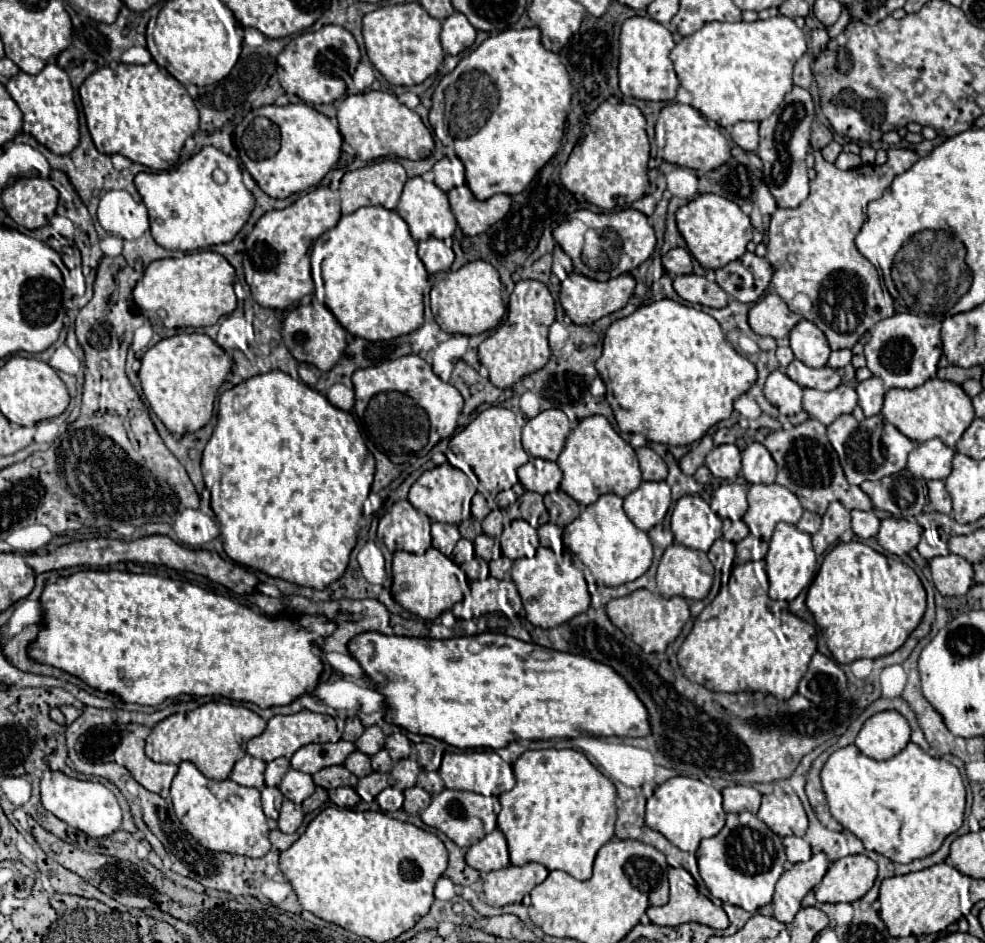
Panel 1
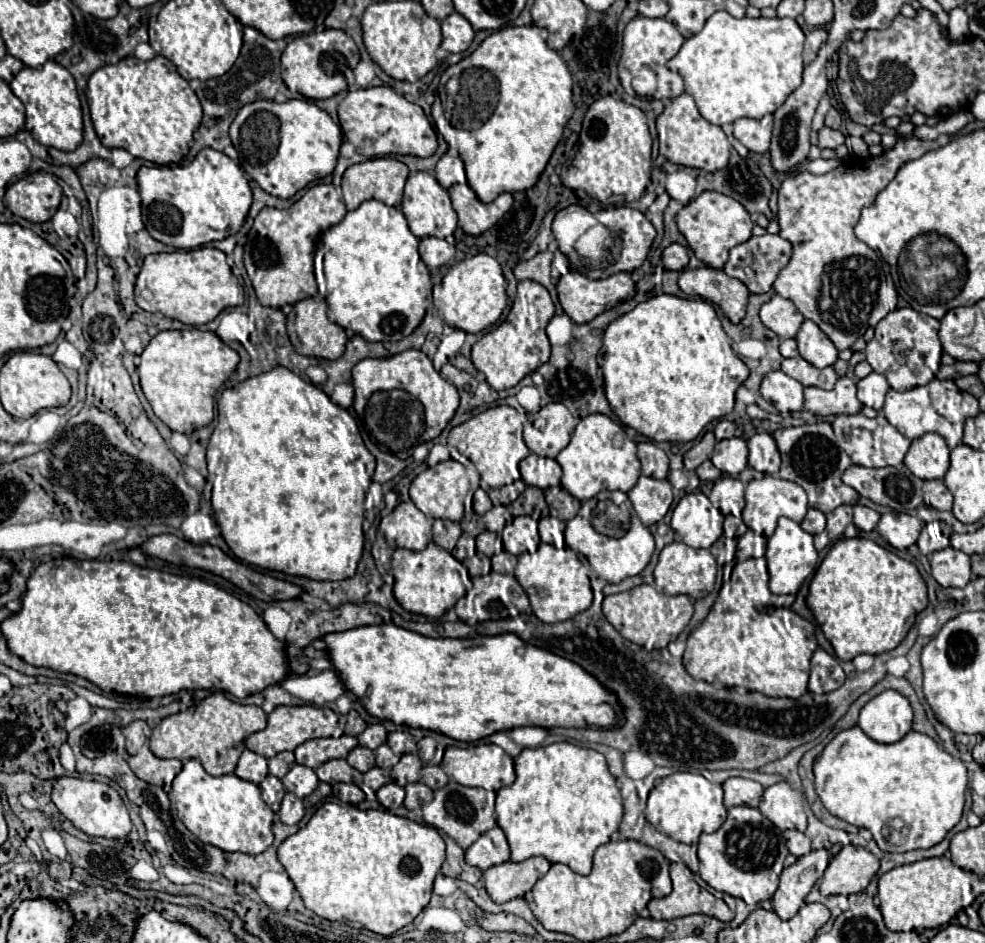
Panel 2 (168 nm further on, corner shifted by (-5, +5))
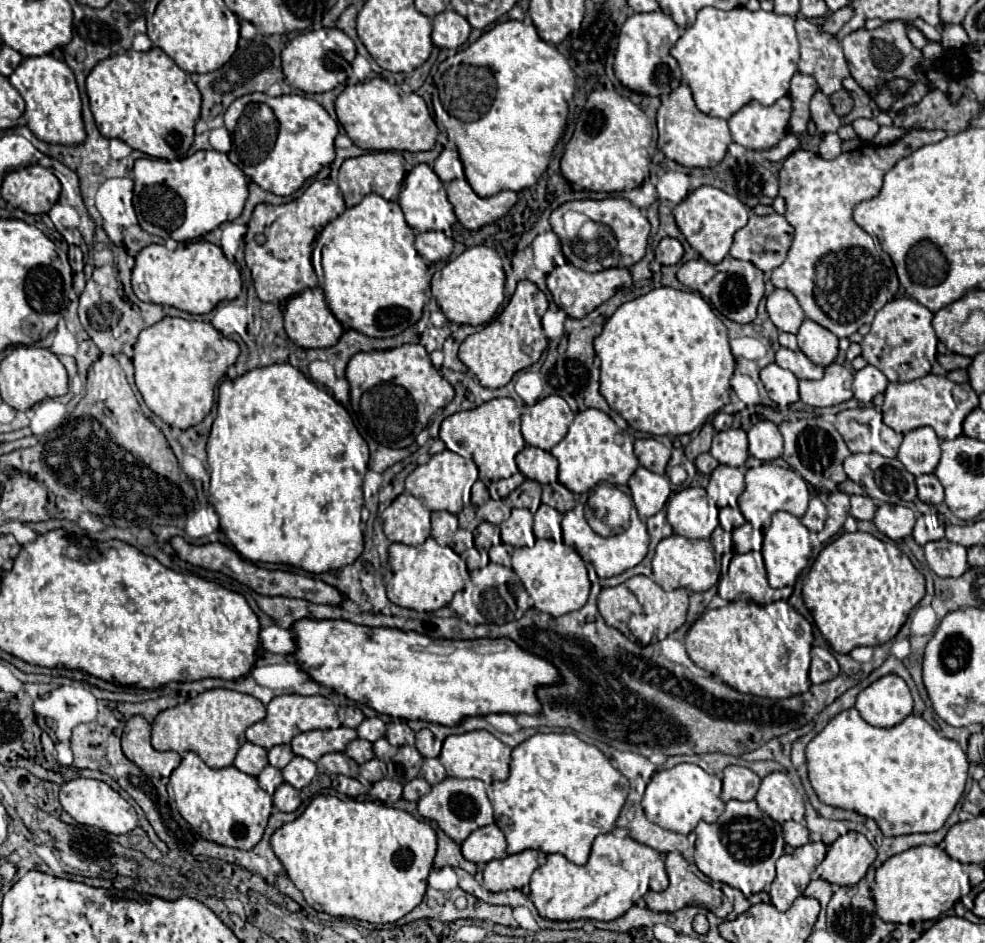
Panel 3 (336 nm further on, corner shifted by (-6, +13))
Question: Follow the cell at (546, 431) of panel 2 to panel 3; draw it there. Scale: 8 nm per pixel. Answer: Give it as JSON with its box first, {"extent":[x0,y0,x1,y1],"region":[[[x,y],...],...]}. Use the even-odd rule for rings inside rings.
{"extent":[521,395,573,451],"region":[[[549,395],[531,407],[525,407],[521,415],[521,433],[527,445],[551,451],[565,435],[573,421],[573,413],[559,395]]]}

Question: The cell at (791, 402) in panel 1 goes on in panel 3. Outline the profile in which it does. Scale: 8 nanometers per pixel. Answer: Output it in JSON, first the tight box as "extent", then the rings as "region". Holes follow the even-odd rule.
{"extent":[761,363,799,405],"region":[[[771,363],[767,367],[761,369],[761,381],[769,393],[769,397],[779,405],[791,405],[795,401],[799,401],[799,387],[797,387],[797,377],[779,367],[777,363]]]}

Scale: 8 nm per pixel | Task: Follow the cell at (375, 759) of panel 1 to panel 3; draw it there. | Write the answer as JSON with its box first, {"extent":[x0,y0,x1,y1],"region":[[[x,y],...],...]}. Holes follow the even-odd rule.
{"extent":[373,737,397,761],"region":[[[385,737],[377,739],[377,741],[373,743],[373,749],[375,749],[375,757],[377,757],[379,761],[389,761],[389,759],[397,753],[397,747],[393,747]]]}

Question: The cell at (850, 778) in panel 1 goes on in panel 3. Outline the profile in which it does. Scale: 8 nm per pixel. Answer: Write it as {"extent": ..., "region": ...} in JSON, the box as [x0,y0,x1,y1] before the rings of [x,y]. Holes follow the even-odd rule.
{"extent":[805,707,969,837],"region":[[[855,707],[835,715],[825,729],[809,741],[805,755],[809,781],[819,801],[875,819],[883,835],[889,837],[903,833],[931,833],[939,829],[965,791],[969,769],[969,761],[961,745],[953,739],[941,737],[923,717],[909,715],[895,727],[885,729],[863,721]]]}

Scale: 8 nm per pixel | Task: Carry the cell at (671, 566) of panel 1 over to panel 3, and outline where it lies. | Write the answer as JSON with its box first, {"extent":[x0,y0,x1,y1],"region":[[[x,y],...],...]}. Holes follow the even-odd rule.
{"extent":[653,535,719,593],"region":[[[681,535],[665,537],[657,545],[657,551],[653,557],[653,579],[665,591],[673,591],[679,587],[691,593],[707,591],[719,581],[719,573],[715,567],[715,551],[713,551],[711,541],[709,539],[687,539]]]}

